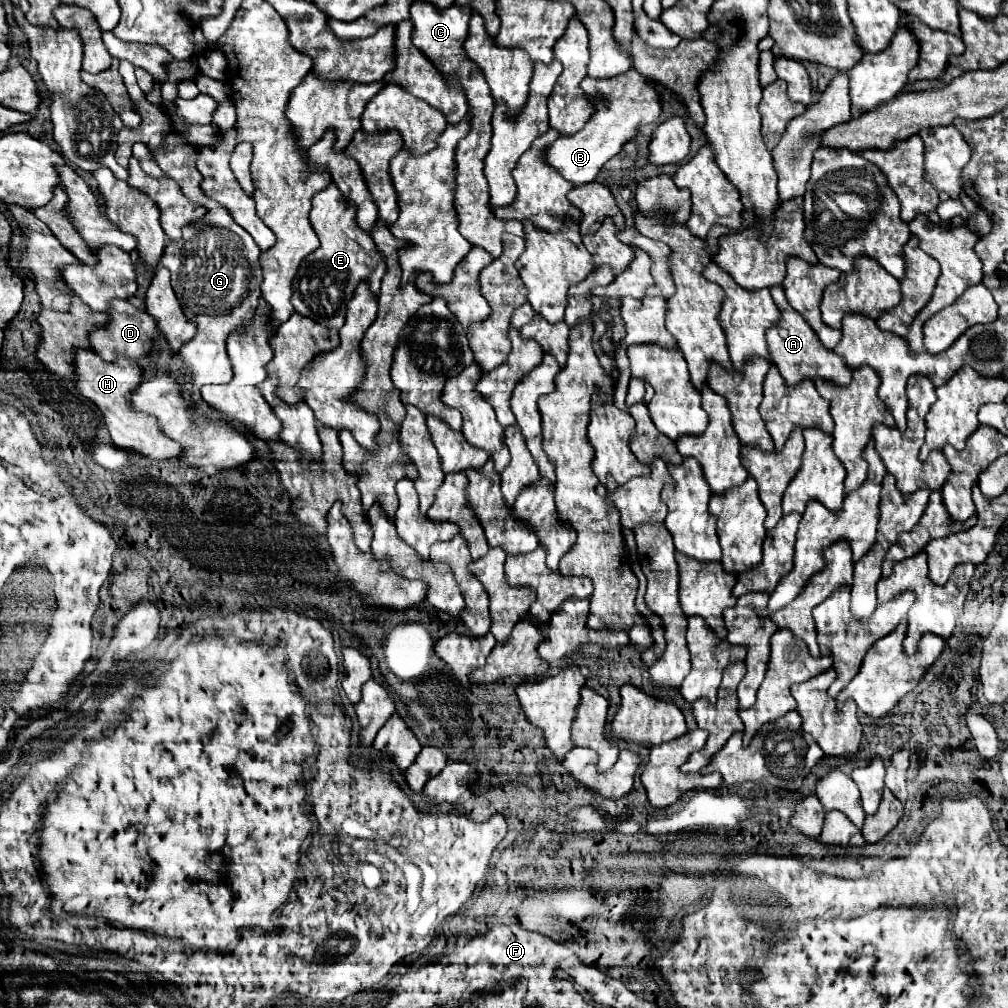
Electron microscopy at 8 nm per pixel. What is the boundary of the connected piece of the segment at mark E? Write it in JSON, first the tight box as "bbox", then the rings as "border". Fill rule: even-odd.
{"bbox":[291,183,385,329],"border":[[[329,183],[323,191],[313,197],[311,207],[311,225],[321,241],[319,249],[303,259],[295,277],[293,277],[293,295],[291,303],[297,313],[317,319],[333,329],[341,329],[345,319],[347,301],[353,297],[357,283],[369,281],[373,293],[379,293],[381,277],[385,275],[383,255],[377,251],[371,235],[361,229],[355,221],[357,207],[349,203],[335,183]]]}

